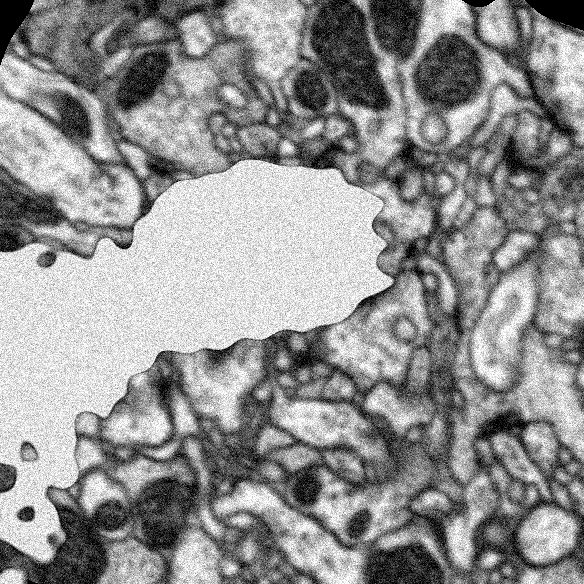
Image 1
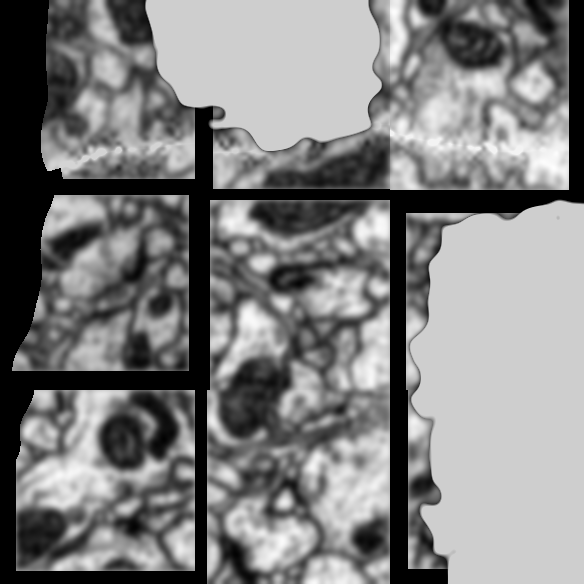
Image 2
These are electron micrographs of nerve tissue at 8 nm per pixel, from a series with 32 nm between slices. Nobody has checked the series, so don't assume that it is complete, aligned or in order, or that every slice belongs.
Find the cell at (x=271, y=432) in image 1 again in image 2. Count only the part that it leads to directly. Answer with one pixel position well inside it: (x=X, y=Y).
(x=221, y=288)

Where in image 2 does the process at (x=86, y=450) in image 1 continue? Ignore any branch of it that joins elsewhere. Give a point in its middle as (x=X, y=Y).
(x=106, y=67)

